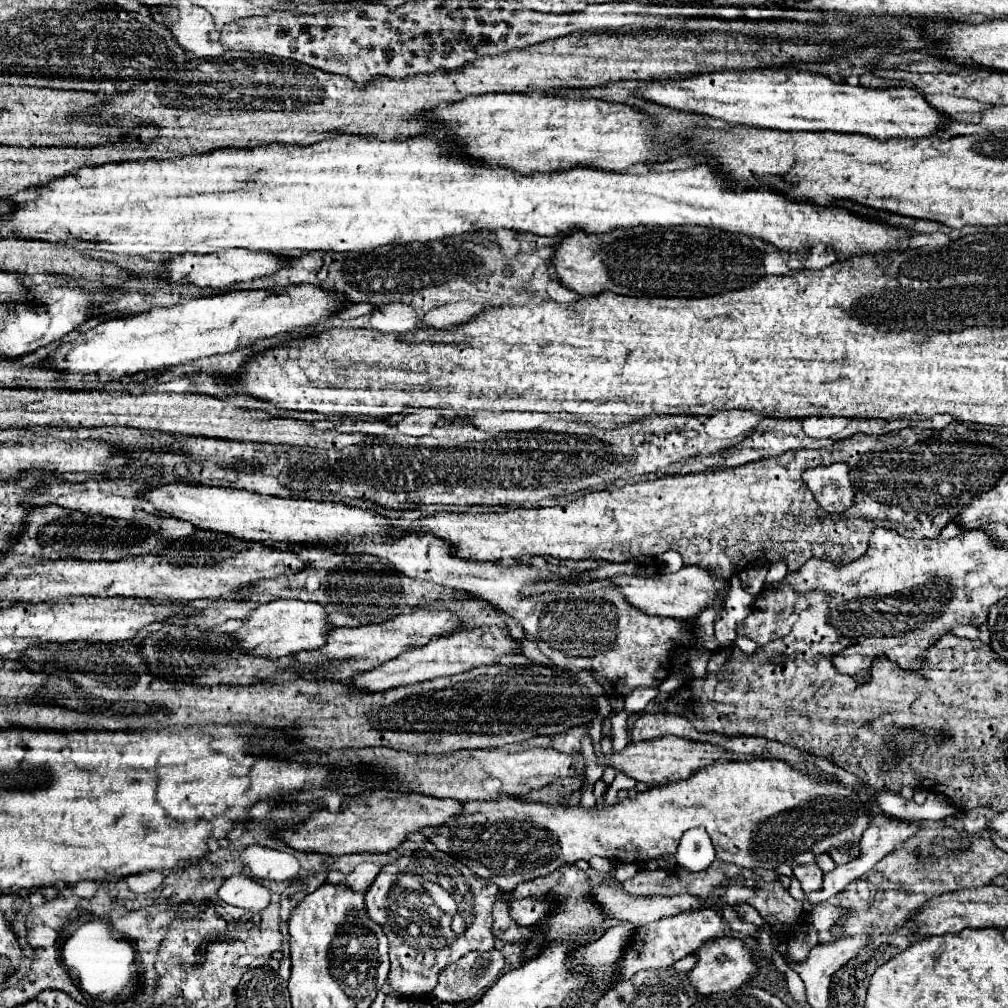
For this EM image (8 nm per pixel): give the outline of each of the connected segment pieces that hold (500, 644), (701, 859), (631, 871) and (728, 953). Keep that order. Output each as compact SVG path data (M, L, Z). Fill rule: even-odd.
M477 627L471 631L455 631L447 637L437 637L429 641L425 647L411 649L409 653L403 653L373 671L367 671L363 675L353 677L349 683L357 691L367 691L367 693L377 693L377 691L389 691L393 687L401 685L411 685L411 683L421 683L445 675L459 675L465 671L471 671L481 665L493 665L499 657L503 655L513 655L519 653L519 641L507 637L499 627Z
M695 827L683 833L675 859L687 869L707 869L715 859L715 849L707 837L707 831L703 827Z
M617 863L617 867L615 867L615 881L621 883L623 879L633 877L637 871L639 871L639 869L637 869L637 865L633 865L633 863Z
M723 937L721 941L709 941L695 955L699 957L699 961L689 971L689 979L691 979L693 987L697 989L697 993L701 993L701 995L711 995L715 991L735 991L747 979L757 975L753 951L745 945L743 939L737 939L737 937Z

